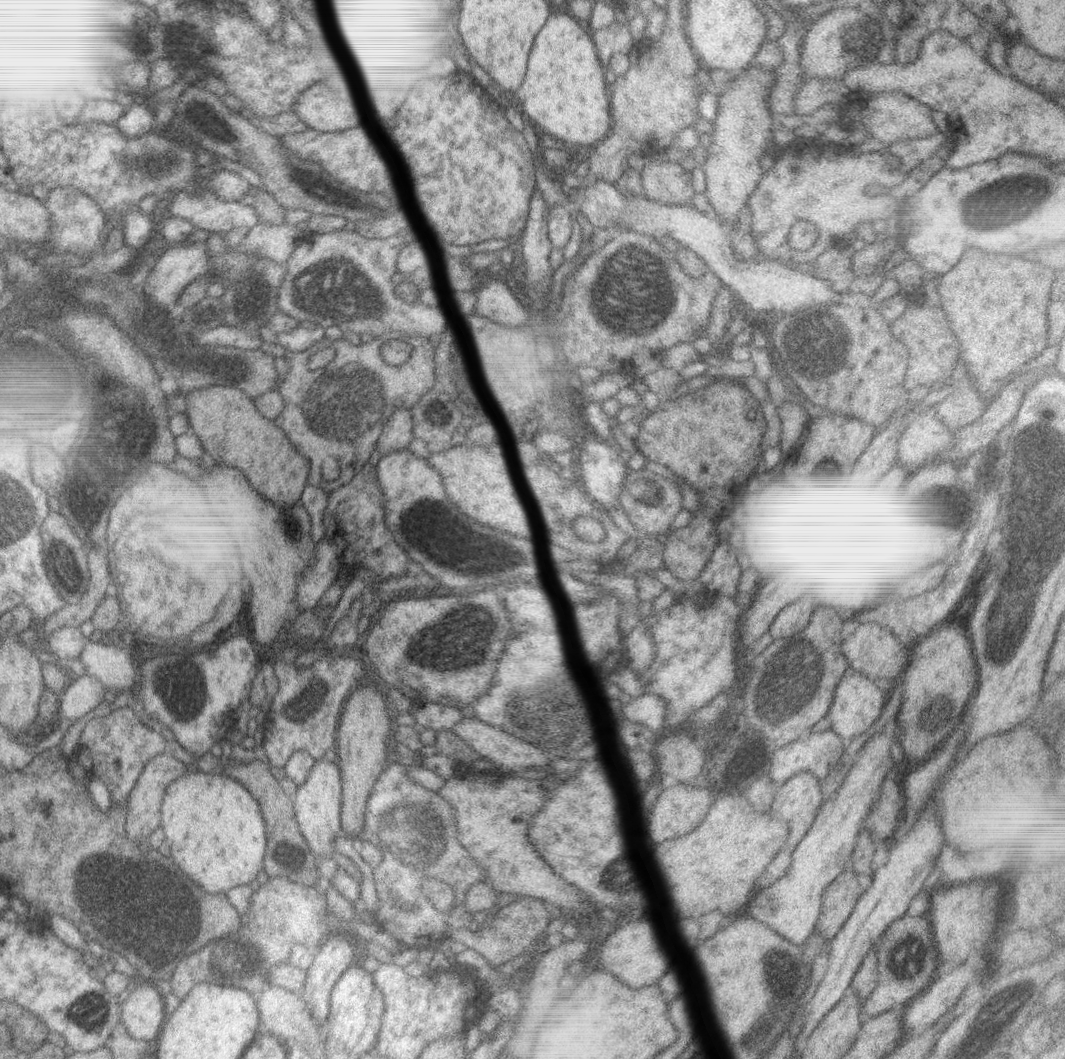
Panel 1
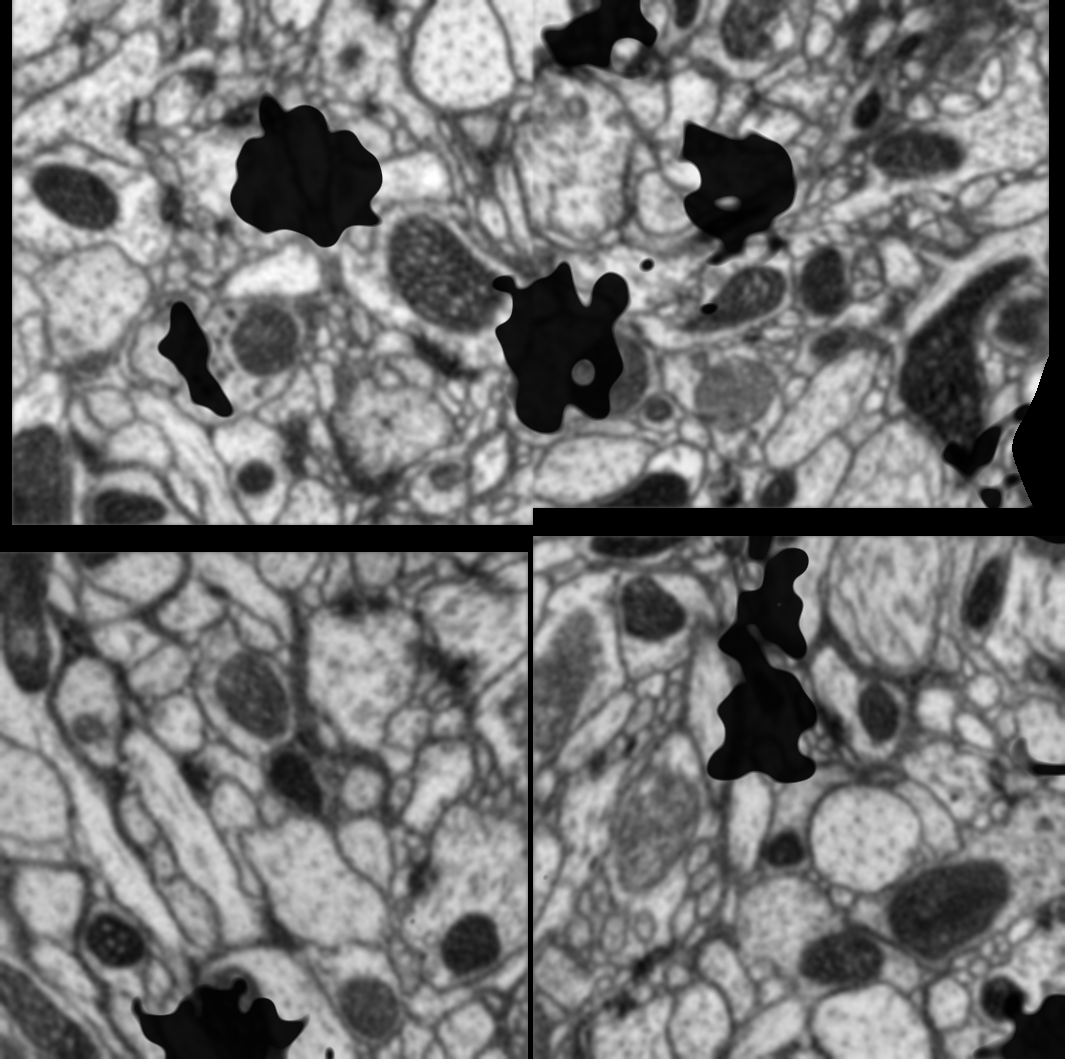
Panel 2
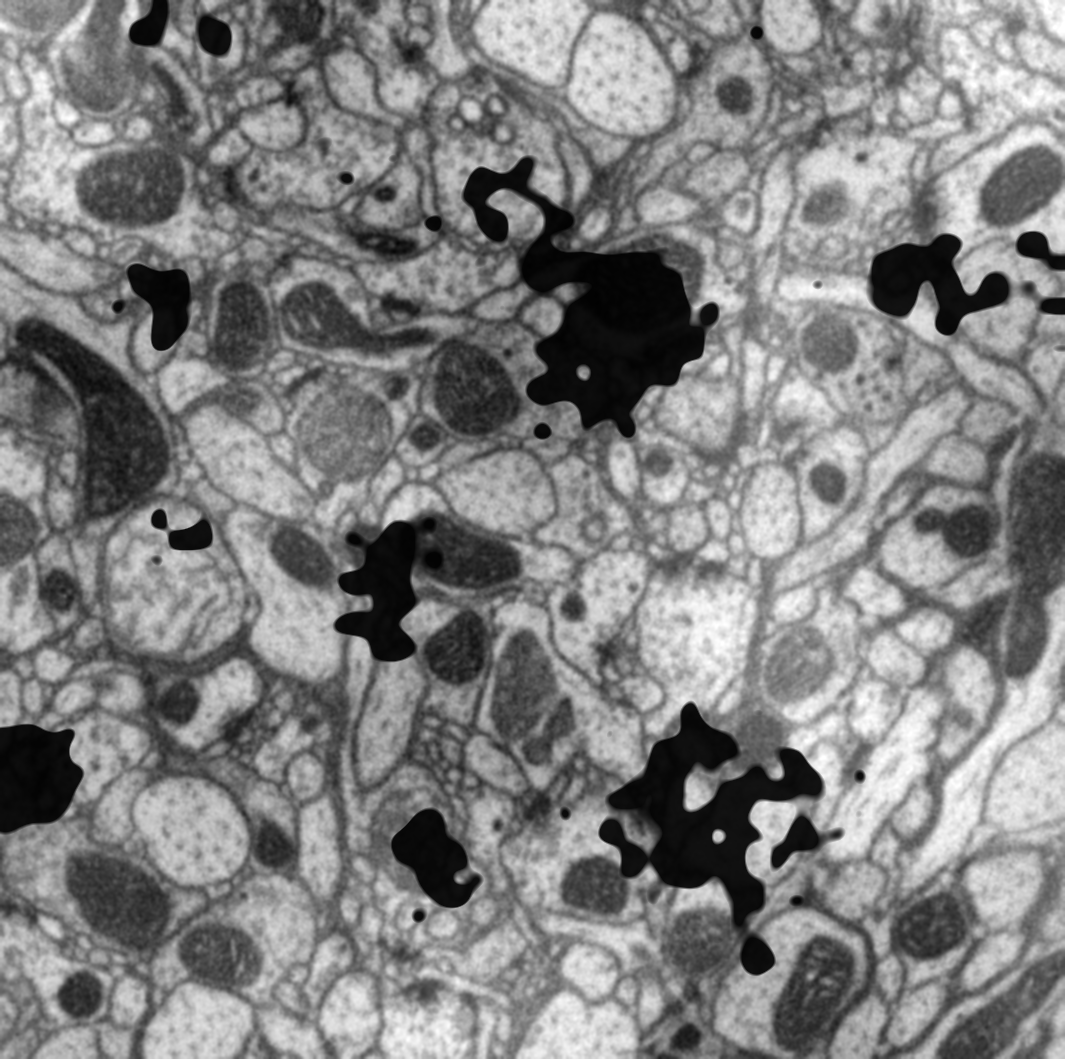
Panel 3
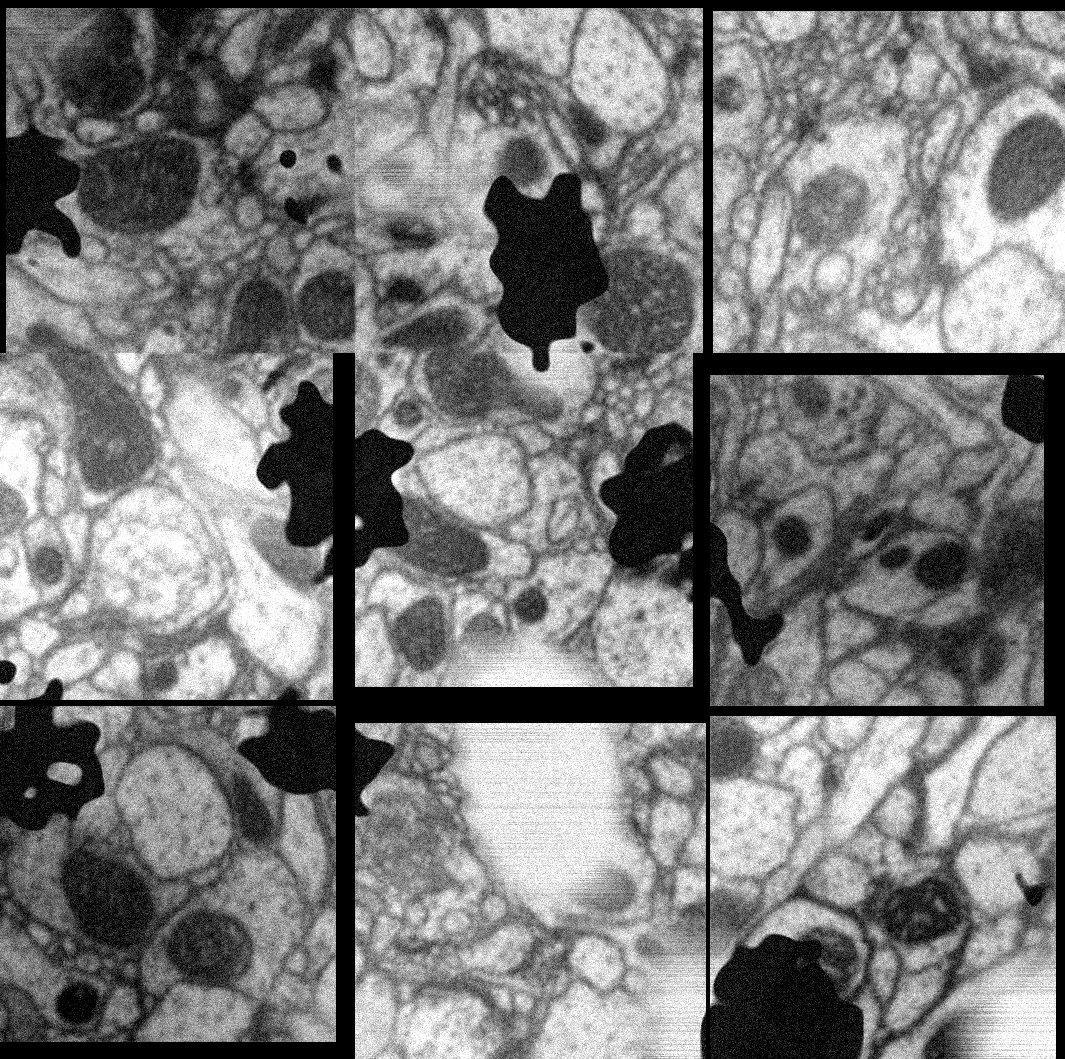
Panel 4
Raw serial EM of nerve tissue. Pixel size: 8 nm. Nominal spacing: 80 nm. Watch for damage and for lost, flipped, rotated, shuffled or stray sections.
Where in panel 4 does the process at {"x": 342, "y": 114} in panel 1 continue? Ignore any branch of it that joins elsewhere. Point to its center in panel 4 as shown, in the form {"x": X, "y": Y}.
{"x": 293, "y": 107}

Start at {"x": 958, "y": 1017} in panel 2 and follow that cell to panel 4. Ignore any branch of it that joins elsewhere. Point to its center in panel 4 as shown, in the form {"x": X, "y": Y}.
{"x": 122, "y": 1012}

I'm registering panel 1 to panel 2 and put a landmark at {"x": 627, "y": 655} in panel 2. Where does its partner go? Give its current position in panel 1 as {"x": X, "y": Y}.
{"x": 478, "y": 691}

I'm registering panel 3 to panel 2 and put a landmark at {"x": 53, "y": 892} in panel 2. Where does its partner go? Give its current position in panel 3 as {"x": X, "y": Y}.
{"x": 993, "y": 886}

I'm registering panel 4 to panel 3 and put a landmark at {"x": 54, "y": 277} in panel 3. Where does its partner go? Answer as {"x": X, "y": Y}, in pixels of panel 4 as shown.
{"x": 65, "y": 285}

